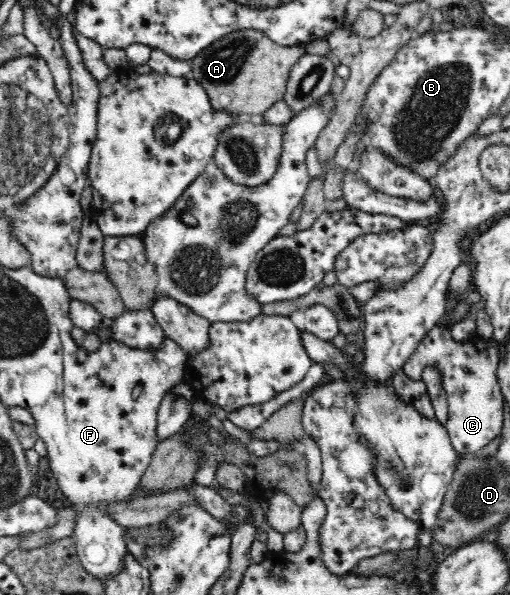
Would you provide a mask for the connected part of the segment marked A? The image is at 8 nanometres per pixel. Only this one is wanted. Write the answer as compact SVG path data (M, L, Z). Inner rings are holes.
M244 29L238 32L231 32L208 45L200 54L197 54L191 61L192 76L202 87L208 97L210 105L218 111L230 113L236 118L238 115L246 114L256 120L275 102L282 101L286 92L286 82L292 70L292 66L300 63L300 58L305 55L306 49L303 45L292 45L291 47L280 46L270 40L260 30Z

